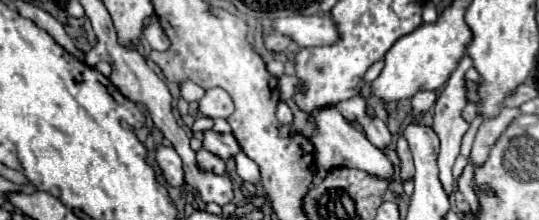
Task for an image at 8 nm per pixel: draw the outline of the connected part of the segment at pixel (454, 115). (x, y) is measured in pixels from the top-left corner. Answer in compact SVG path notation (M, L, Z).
M464 56L458 64L458 68L454 70L454 74L450 76L450 80L446 82L446 88L442 90L442 94L438 96L436 100L436 106L434 106L434 132L438 134L440 138L440 154L438 154L438 168L440 168L440 182L444 186L444 190L448 194L452 194L452 190L456 188L456 182L452 178L452 166L454 166L454 160L458 158L460 154L460 144L462 144L462 136L466 134L466 130L470 128L470 124L462 118L462 108L466 106L468 102L468 96L466 96L466 70L472 68L472 58Z

